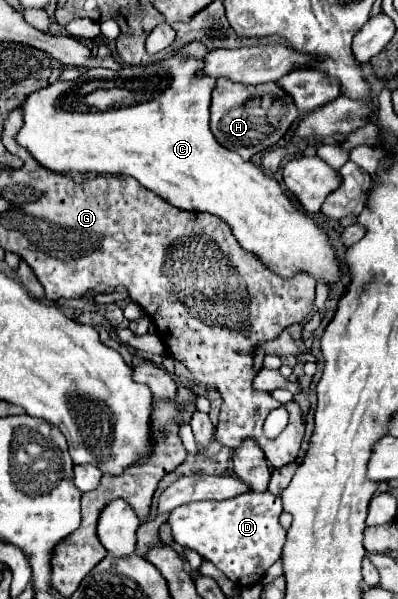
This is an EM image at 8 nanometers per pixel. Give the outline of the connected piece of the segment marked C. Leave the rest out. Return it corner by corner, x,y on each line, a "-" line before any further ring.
168,57
168,59
162,59
154,65
148,65
146,69
140,67
140,71
146,71
146,75
156,75
158,71
162,73
162,93
158,91
158,95
154,95
150,101
144,101
144,103
134,103
134,105
128,105
128,107
118,107
118,109
108,109
108,111
76,111
72,109
72,101
74,101
74,83
70,81
62,81
62,79
56,79
54,83
50,83
48,87
40,89
40,91
34,91
30,93
22,105
18,107
20,113
22,113
22,127
18,129
16,133
16,143
20,147
24,147
32,157
34,161
38,161
38,165
42,165
44,169
48,171
54,171
54,173
98,173
98,175
118,175
118,177
134,177
142,187
154,191
156,195
160,195
164,201
168,201
170,205
174,207
180,207
184,211
208,211
216,217
222,217
234,231
236,239
240,241
240,245
256,255
260,255
260,259
270,267
274,269
276,273
282,273
282,277
292,277
292,273
298,273
298,271
306,271
310,273
312,277
318,277
322,279
324,283
334,283
336,281
336,273
338,273
338,263
334,259
336,251
334,247
330,245
326,233
314,223
312,217
304,215
302,211
298,211
292,201
286,197
286,191
280,187
280,183
274,179
274,177
268,177
260,167
256,167
254,163
250,161
242,161
236,153
224,149
214,137
212,137
212,131
210,131
210,93
214,89
214,83
216,79
210,79
210,77
196,77
196,71
202,69
202,59
190,59
190,57

